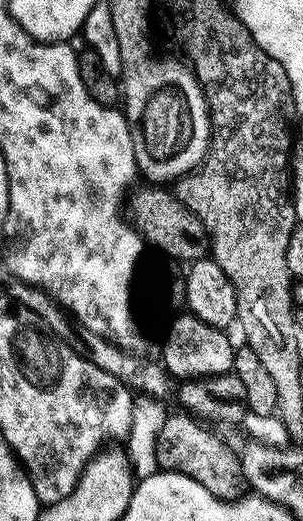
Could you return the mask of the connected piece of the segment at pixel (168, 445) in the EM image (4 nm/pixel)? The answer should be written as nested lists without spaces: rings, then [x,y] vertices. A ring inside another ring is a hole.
[[[166,416],[163,431],[159,431],[157,444],[157,468],[166,473],[182,473],[195,479],[211,495],[222,499],[233,499],[242,492],[243,478],[241,475],[241,461],[212,433],[212,428],[206,427],[192,416]]]

